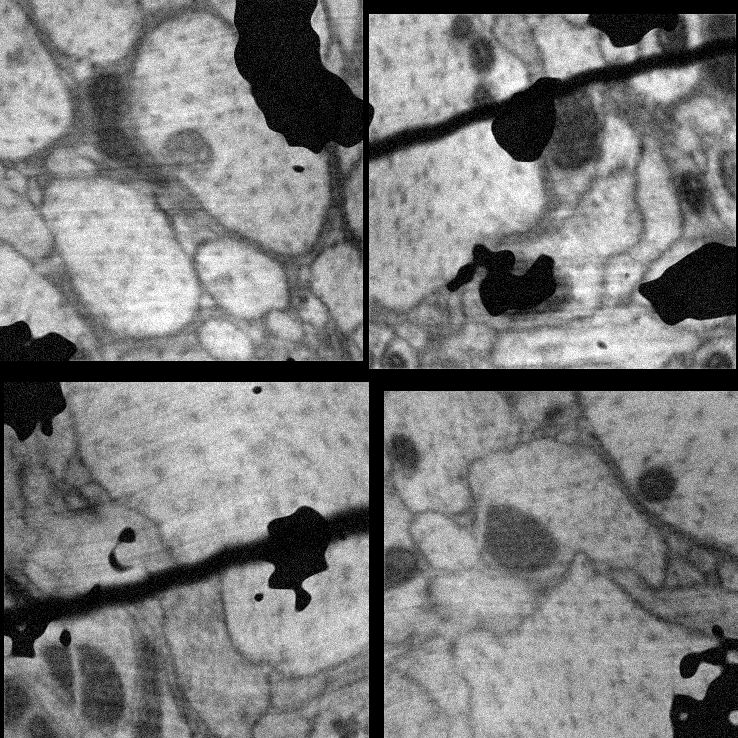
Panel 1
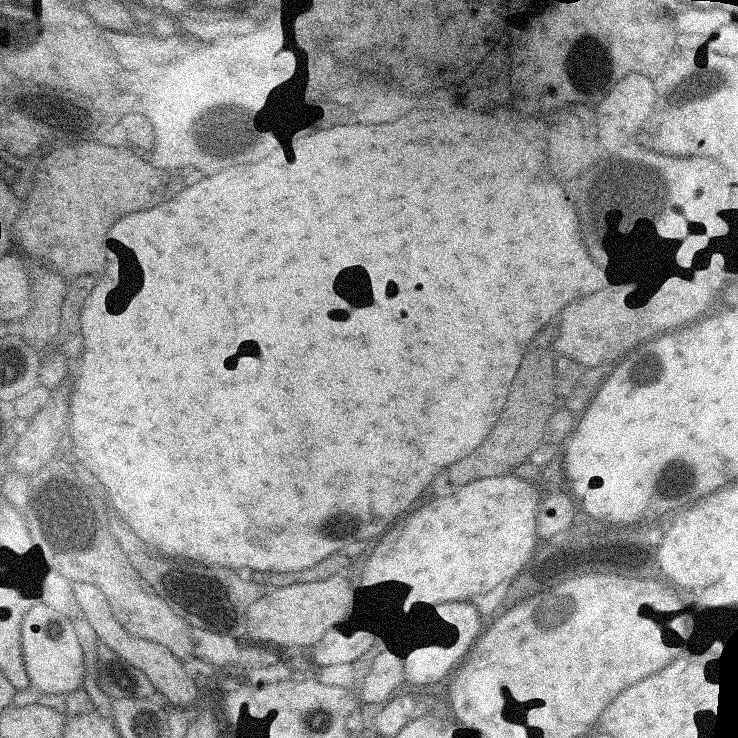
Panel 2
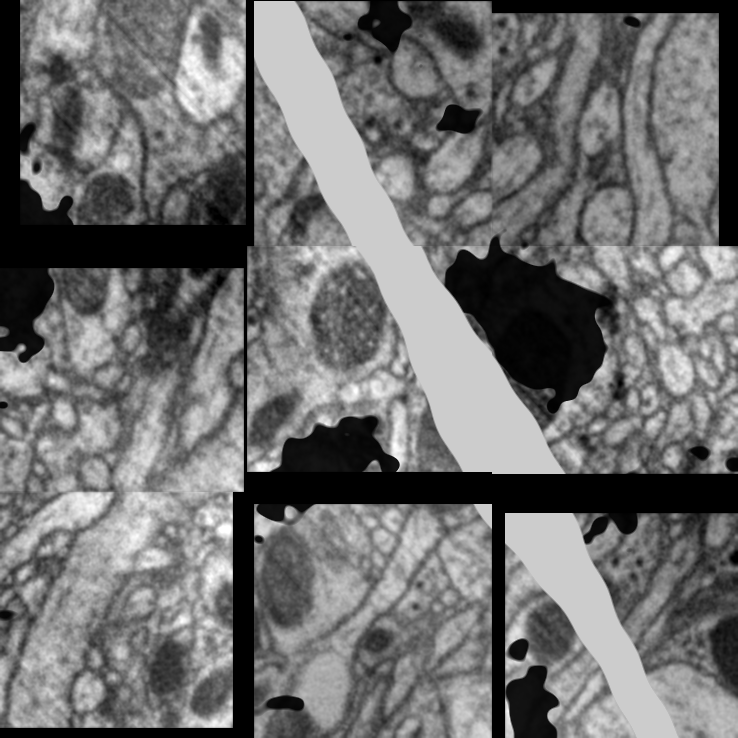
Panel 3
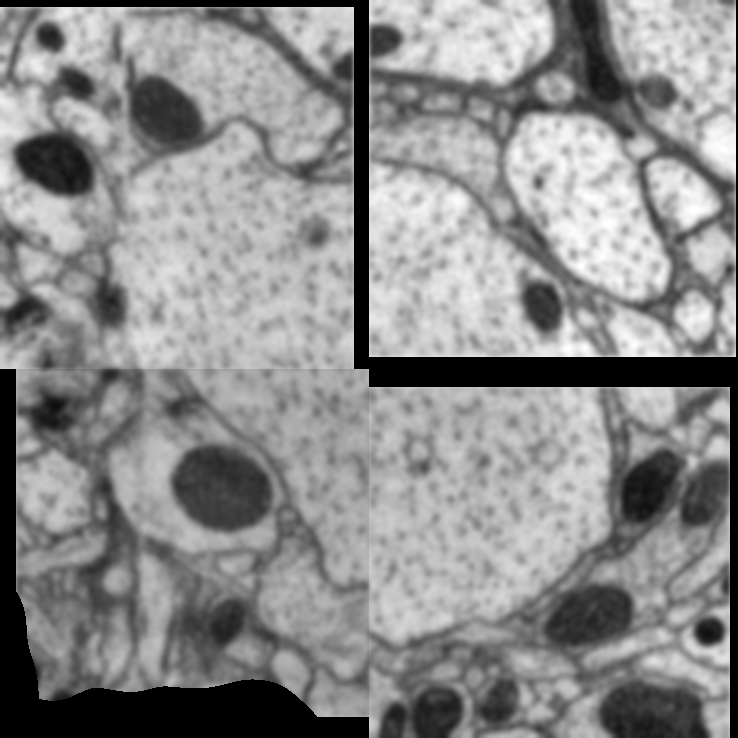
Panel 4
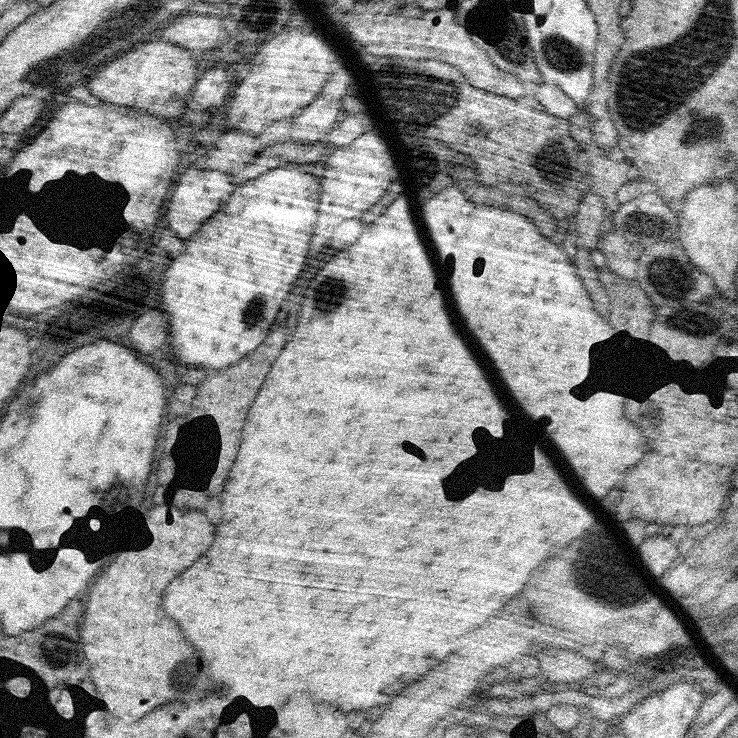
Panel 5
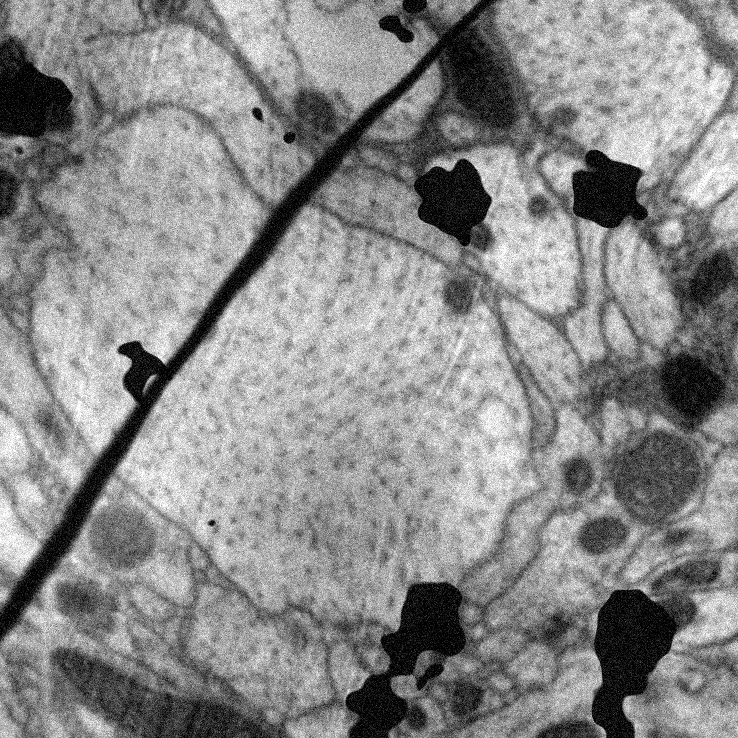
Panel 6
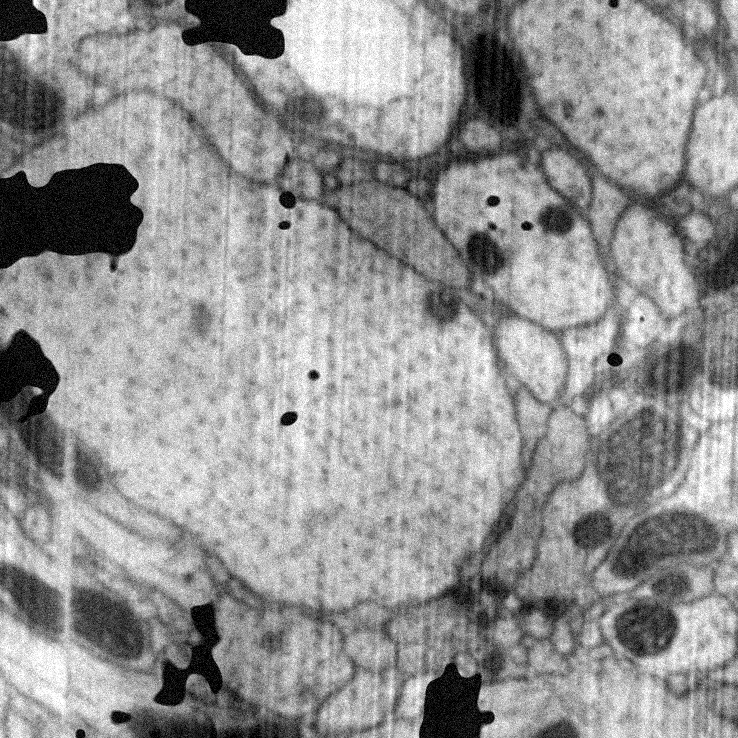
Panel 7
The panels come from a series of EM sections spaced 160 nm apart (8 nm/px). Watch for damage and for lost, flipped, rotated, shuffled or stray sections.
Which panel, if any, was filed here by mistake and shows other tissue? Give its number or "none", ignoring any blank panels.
3

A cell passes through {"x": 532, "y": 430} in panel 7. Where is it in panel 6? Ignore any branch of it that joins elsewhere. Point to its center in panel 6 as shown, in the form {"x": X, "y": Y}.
{"x": 543, "y": 412}

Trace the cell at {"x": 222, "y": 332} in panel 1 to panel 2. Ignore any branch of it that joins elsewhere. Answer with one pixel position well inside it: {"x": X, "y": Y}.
{"x": 345, "y": 644}

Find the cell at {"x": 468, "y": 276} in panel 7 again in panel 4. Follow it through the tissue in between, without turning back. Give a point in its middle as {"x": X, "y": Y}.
{"x": 451, "y": 142}

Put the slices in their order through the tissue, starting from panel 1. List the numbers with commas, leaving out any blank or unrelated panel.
1, 2, 4, 5, 6, 7

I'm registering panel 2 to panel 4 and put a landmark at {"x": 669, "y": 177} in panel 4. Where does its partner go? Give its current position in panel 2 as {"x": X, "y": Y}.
{"x": 467, "y": 629}

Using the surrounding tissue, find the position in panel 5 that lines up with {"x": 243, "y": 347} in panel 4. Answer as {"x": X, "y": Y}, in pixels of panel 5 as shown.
{"x": 424, "y": 537}

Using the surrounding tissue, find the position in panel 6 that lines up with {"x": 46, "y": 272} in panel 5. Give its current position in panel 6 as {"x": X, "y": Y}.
{"x": 535, "y": 30}

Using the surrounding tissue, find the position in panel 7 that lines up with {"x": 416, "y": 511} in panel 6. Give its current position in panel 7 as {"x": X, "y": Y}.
{"x": 438, "y": 518}

